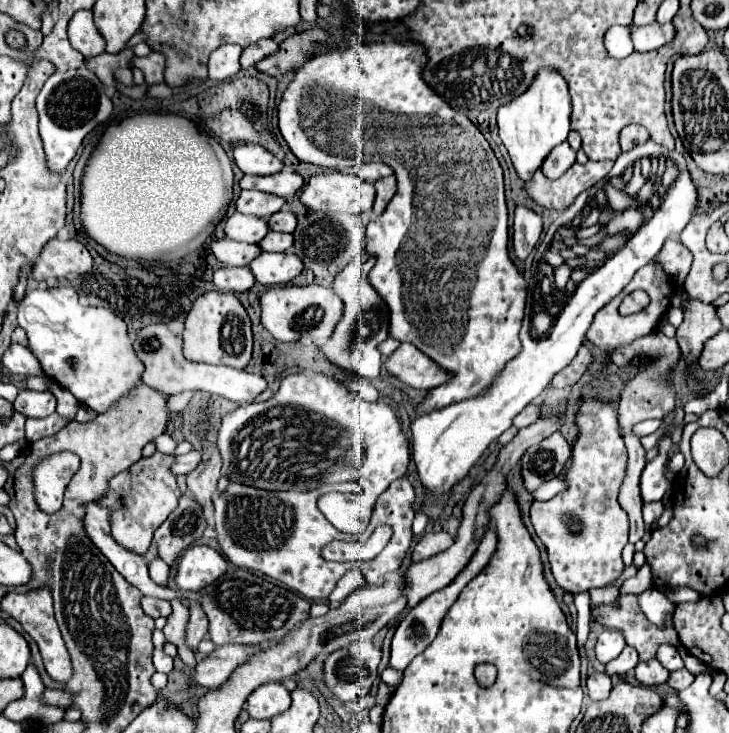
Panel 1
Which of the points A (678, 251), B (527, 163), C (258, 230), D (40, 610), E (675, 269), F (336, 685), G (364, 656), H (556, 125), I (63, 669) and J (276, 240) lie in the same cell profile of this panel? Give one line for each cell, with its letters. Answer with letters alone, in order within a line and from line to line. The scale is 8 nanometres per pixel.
A E
B H
C
D I
F G
J

